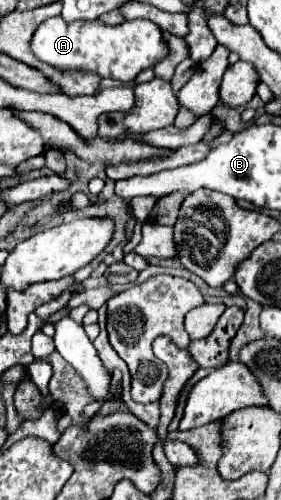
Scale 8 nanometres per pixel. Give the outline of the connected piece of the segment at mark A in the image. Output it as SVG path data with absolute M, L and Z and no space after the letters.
M56 16L38 26L32 38L32 52L60 70L92 70L102 78L126 84L144 68L160 62L168 54L168 46L162 42L160 28L150 20L126 20L118 26L110 26L100 20L66 22L62 16Z

